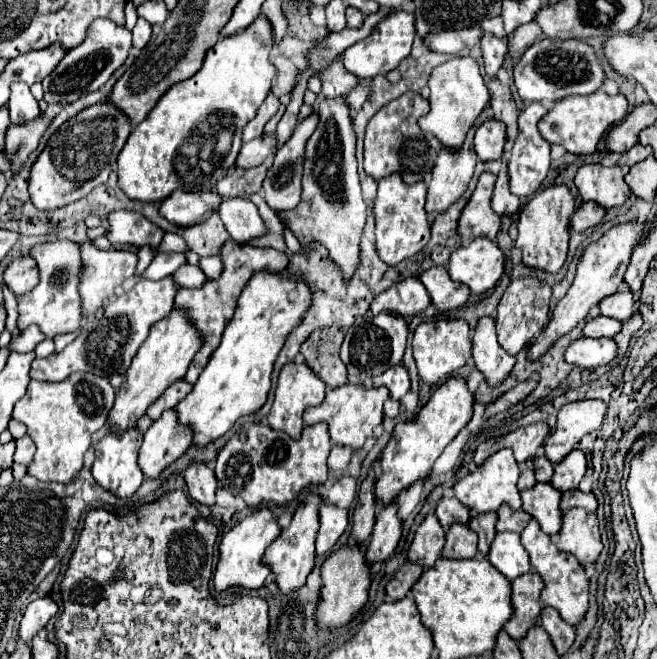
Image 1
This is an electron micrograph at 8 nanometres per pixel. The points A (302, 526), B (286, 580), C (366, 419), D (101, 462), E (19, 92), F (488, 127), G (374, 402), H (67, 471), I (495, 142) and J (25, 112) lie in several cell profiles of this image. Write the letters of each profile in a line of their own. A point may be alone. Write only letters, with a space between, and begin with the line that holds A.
A B
C G
D
E J
F I
H

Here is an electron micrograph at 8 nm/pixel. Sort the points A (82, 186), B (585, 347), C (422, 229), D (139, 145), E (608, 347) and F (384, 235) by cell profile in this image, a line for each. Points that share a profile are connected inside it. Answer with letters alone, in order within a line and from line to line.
A
B E
C F
D

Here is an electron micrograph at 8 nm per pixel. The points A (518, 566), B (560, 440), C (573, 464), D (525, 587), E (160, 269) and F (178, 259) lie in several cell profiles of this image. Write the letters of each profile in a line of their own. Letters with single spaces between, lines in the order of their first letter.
A
B
C
D
E F

